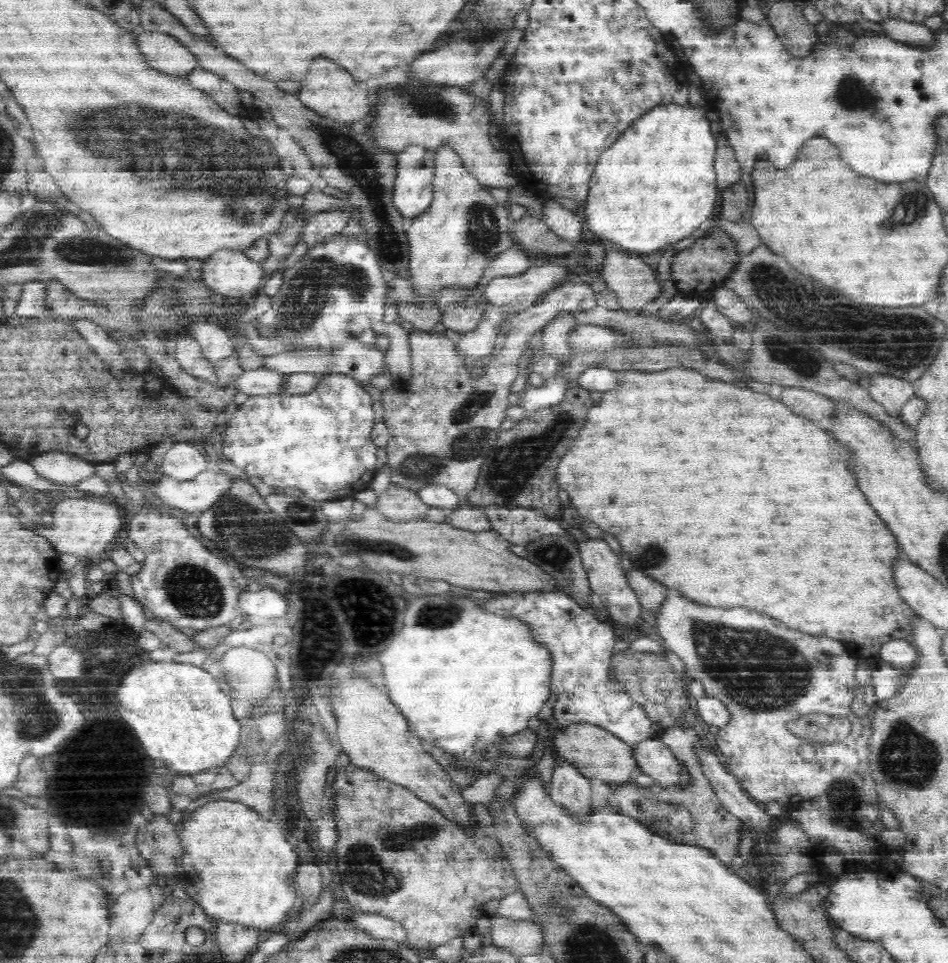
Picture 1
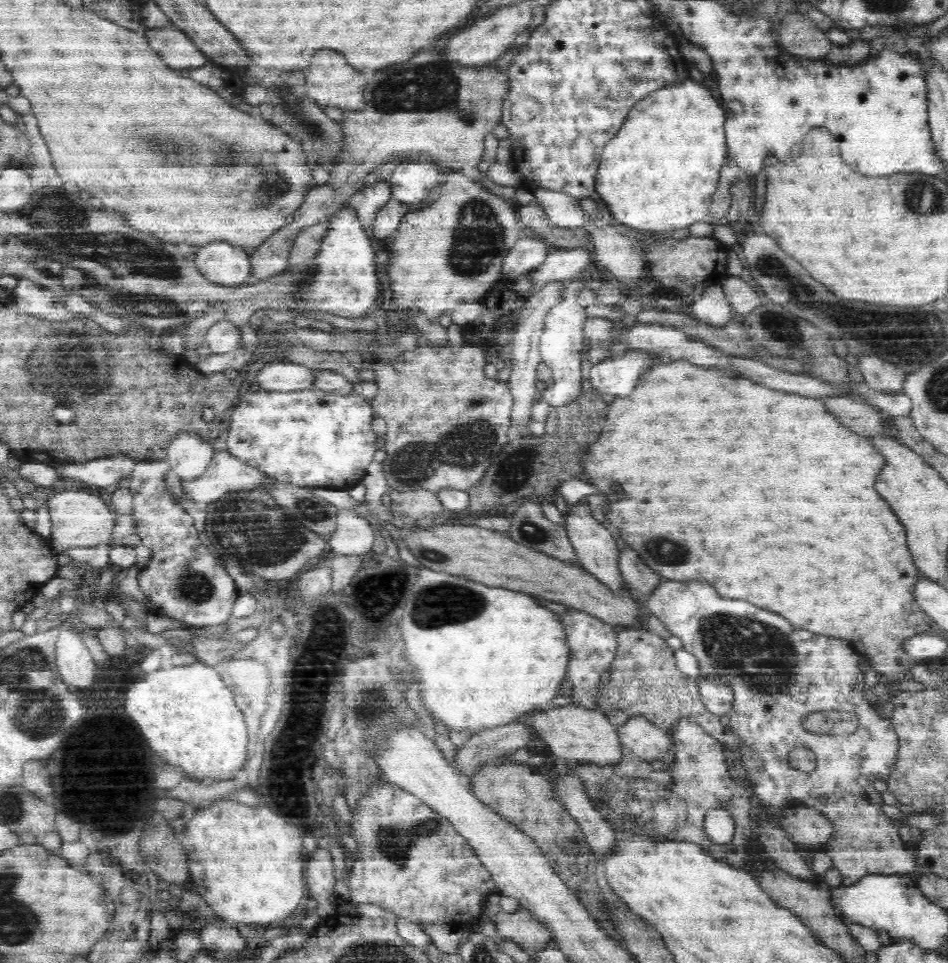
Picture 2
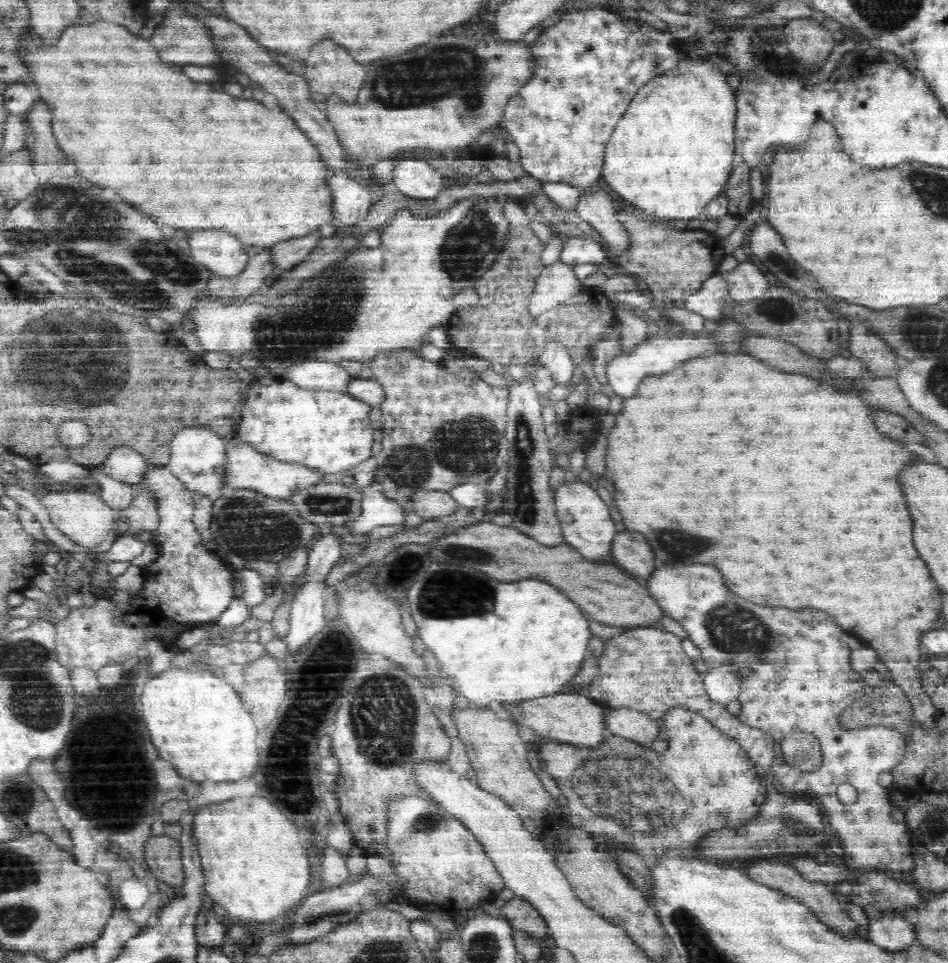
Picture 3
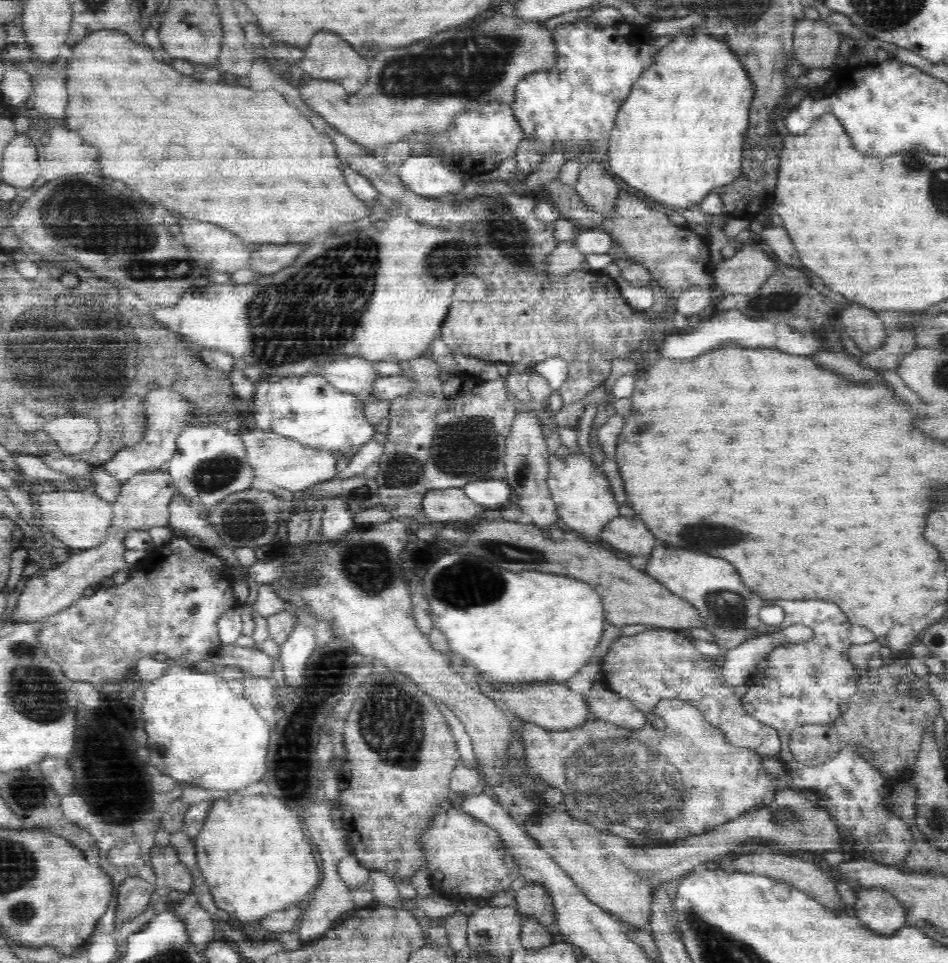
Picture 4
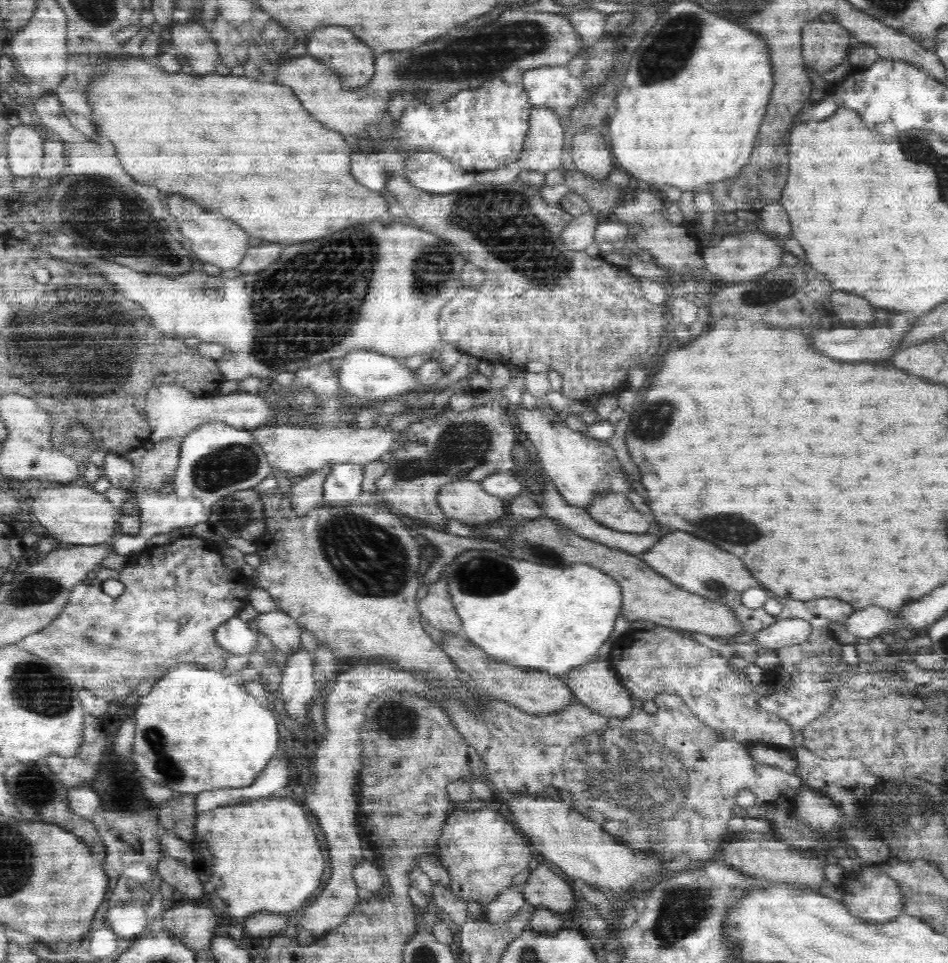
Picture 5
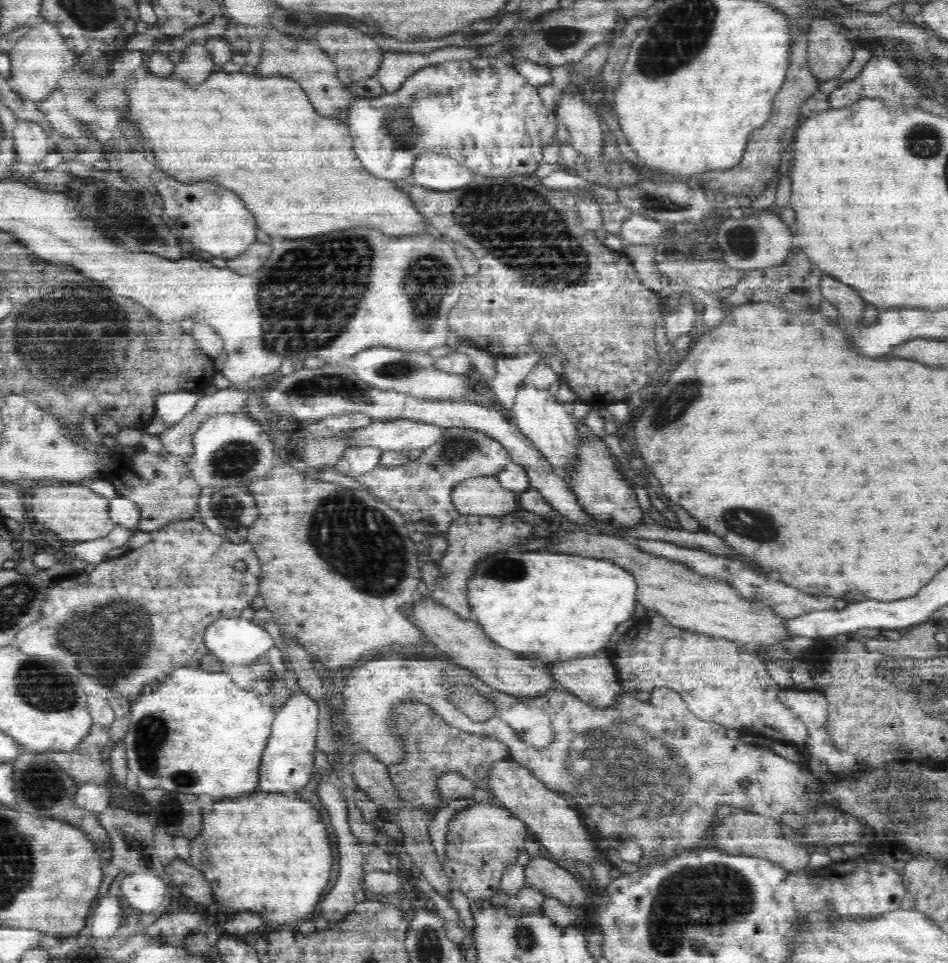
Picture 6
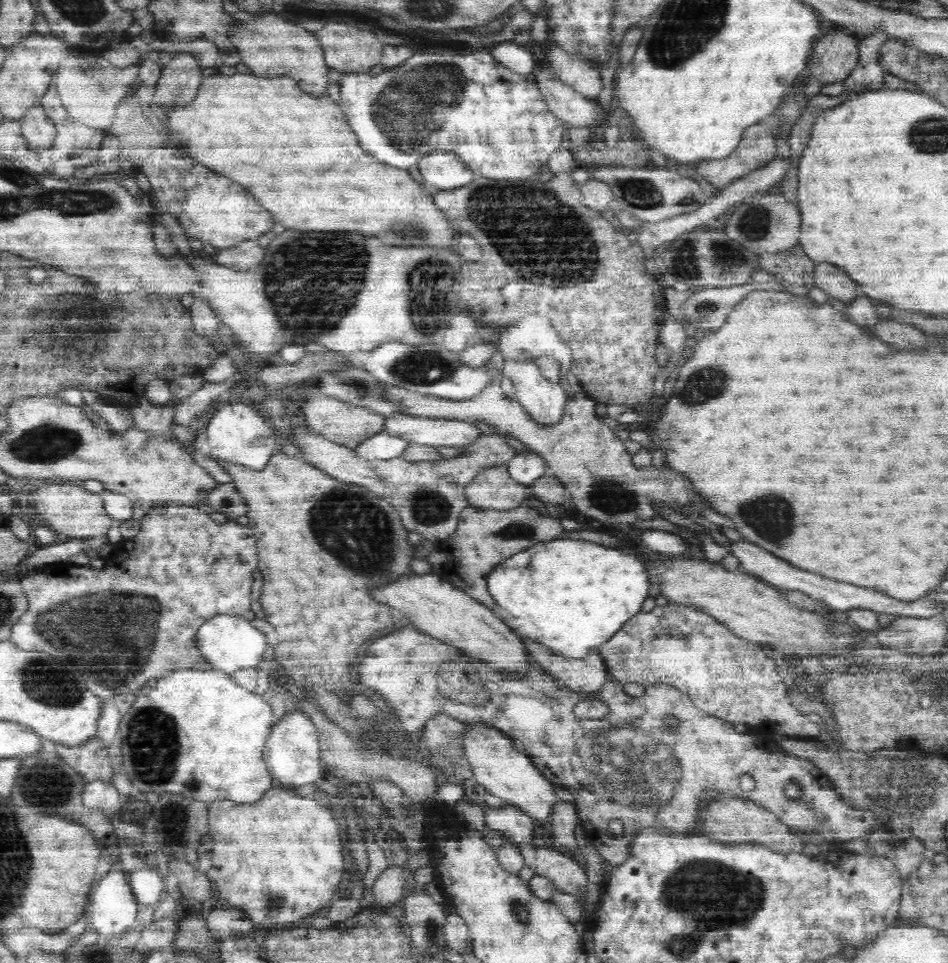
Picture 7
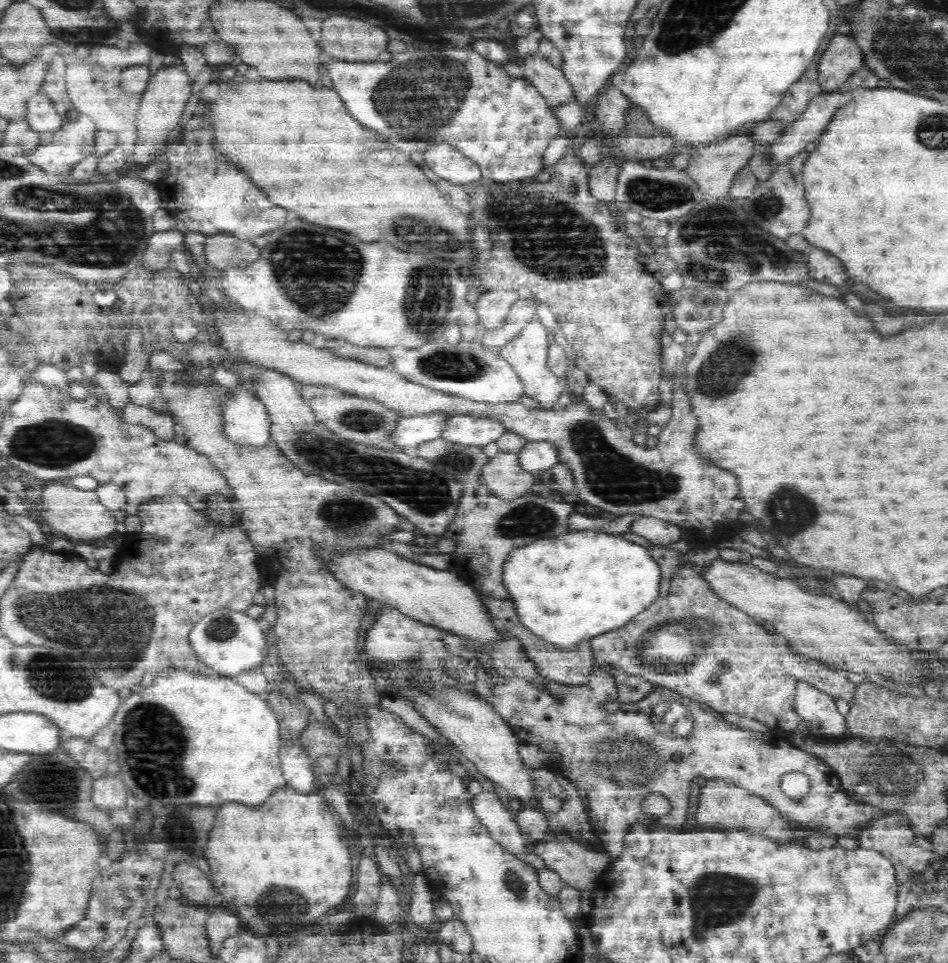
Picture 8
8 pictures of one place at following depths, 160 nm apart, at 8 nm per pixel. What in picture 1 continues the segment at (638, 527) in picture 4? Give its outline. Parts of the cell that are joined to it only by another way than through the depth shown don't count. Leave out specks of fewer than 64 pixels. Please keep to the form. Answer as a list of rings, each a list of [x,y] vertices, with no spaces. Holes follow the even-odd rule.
[[[636,570],[630,574],[626,573],[626,578],[630,588],[637,594],[641,606],[650,612],[658,613],[659,607],[670,594],[670,590]]]

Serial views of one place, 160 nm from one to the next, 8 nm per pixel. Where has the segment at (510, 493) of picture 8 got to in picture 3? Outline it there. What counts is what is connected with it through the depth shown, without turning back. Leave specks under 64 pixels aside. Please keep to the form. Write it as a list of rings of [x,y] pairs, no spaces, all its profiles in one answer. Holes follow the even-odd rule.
[[[421,488],[412,494],[410,501],[412,501],[414,512],[425,521],[452,514],[453,510],[459,506],[448,492]]]

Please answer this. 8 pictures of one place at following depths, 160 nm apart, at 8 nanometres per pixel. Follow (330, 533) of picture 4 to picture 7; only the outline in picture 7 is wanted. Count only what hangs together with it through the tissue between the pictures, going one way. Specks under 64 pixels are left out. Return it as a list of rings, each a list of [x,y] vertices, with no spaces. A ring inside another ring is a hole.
[[[383,431],[372,436],[370,440],[366,440],[357,450],[366,459],[389,460],[404,456],[404,452],[410,446],[412,446],[412,441],[408,437]]]

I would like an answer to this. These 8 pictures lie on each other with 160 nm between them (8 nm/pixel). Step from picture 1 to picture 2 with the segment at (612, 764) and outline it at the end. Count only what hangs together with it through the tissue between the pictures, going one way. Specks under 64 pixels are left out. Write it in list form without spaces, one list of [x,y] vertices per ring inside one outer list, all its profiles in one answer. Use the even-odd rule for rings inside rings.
[[[568,704],[564,708],[532,714],[529,724],[536,730],[537,736],[548,744],[553,758],[558,762],[569,758],[574,762],[596,762],[598,766],[610,766],[610,762],[618,762],[618,758],[622,758],[624,748],[620,744],[618,730],[600,711]]]

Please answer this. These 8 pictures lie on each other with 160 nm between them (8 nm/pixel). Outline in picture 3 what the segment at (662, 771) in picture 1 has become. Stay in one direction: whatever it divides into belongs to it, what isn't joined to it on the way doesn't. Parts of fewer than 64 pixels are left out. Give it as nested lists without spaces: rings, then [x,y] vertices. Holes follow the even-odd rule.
[[[628,707],[604,708],[603,716],[607,732],[641,742],[642,746],[651,745],[663,734],[660,722]]]

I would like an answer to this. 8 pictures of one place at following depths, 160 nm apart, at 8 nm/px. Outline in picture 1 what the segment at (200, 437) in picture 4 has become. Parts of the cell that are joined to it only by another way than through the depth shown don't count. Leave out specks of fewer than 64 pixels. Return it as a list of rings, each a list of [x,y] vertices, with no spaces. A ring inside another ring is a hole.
[[[178,441],[167,453],[159,472],[179,481],[194,480],[212,462],[212,457],[202,455],[192,442]]]

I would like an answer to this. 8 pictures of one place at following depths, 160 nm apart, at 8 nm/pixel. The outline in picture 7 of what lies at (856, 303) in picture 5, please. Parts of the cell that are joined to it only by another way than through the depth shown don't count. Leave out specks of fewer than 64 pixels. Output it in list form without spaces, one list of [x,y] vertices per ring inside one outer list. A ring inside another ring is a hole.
[[[830,262],[814,263],[813,279],[815,286],[824,290],[829,296],[837,298],[844,303],[854,300],[856,282],[848,278],[836,264]]]

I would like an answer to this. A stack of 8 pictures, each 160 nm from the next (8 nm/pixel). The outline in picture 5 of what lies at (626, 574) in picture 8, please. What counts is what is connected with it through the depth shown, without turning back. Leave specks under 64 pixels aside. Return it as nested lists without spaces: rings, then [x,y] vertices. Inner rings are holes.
[[[471,549],[461,552],[445,566],[442,576],[450,578],[448,594],[461,618],[462,634],[469,642],[497,662],[545,670],[559,677],[597,658],[597,652],[612,634],[614,621],[621,610],[621,586],[611,576],[584,563],[569,568],[542,566],[510,558],[495,550]]]

